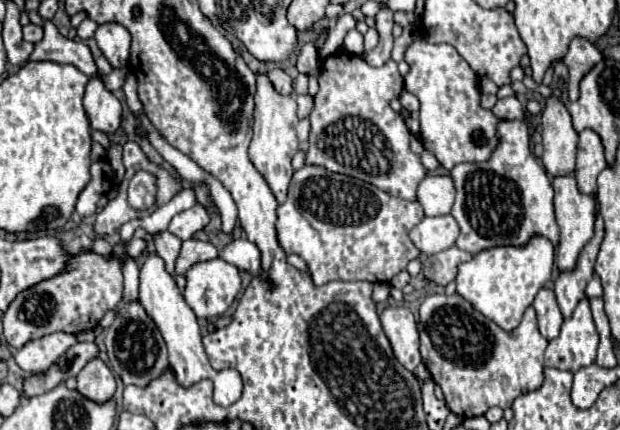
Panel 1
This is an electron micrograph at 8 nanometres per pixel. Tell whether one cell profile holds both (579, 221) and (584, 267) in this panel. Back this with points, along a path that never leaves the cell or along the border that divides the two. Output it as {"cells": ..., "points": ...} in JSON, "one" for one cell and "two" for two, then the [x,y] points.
{"cells":"two","points":[[560,273],[569,273],[575,269],[580,253],[583,251],[583,248],[593,239],[595,233],[595,222],[597,212]]}

